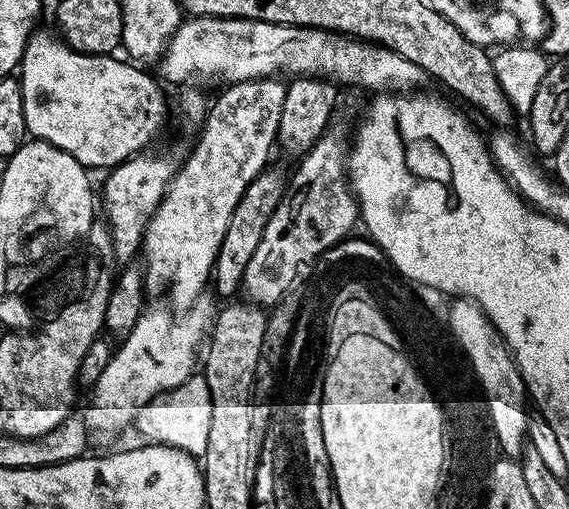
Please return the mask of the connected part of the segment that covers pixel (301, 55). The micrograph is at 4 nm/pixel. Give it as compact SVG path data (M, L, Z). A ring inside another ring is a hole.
M216 16L184 19L167 44L167 51L159 57L158 68L158 75L164 81L167 79L178 86L230 86L282 74L287 78L328 76L339 86L360 84L363 88L379 88L375 90L415 90L425 80L421 66L409 62L409 58L401 58L401 54L391 48L327 32L323 28L297 28L294 24Z

